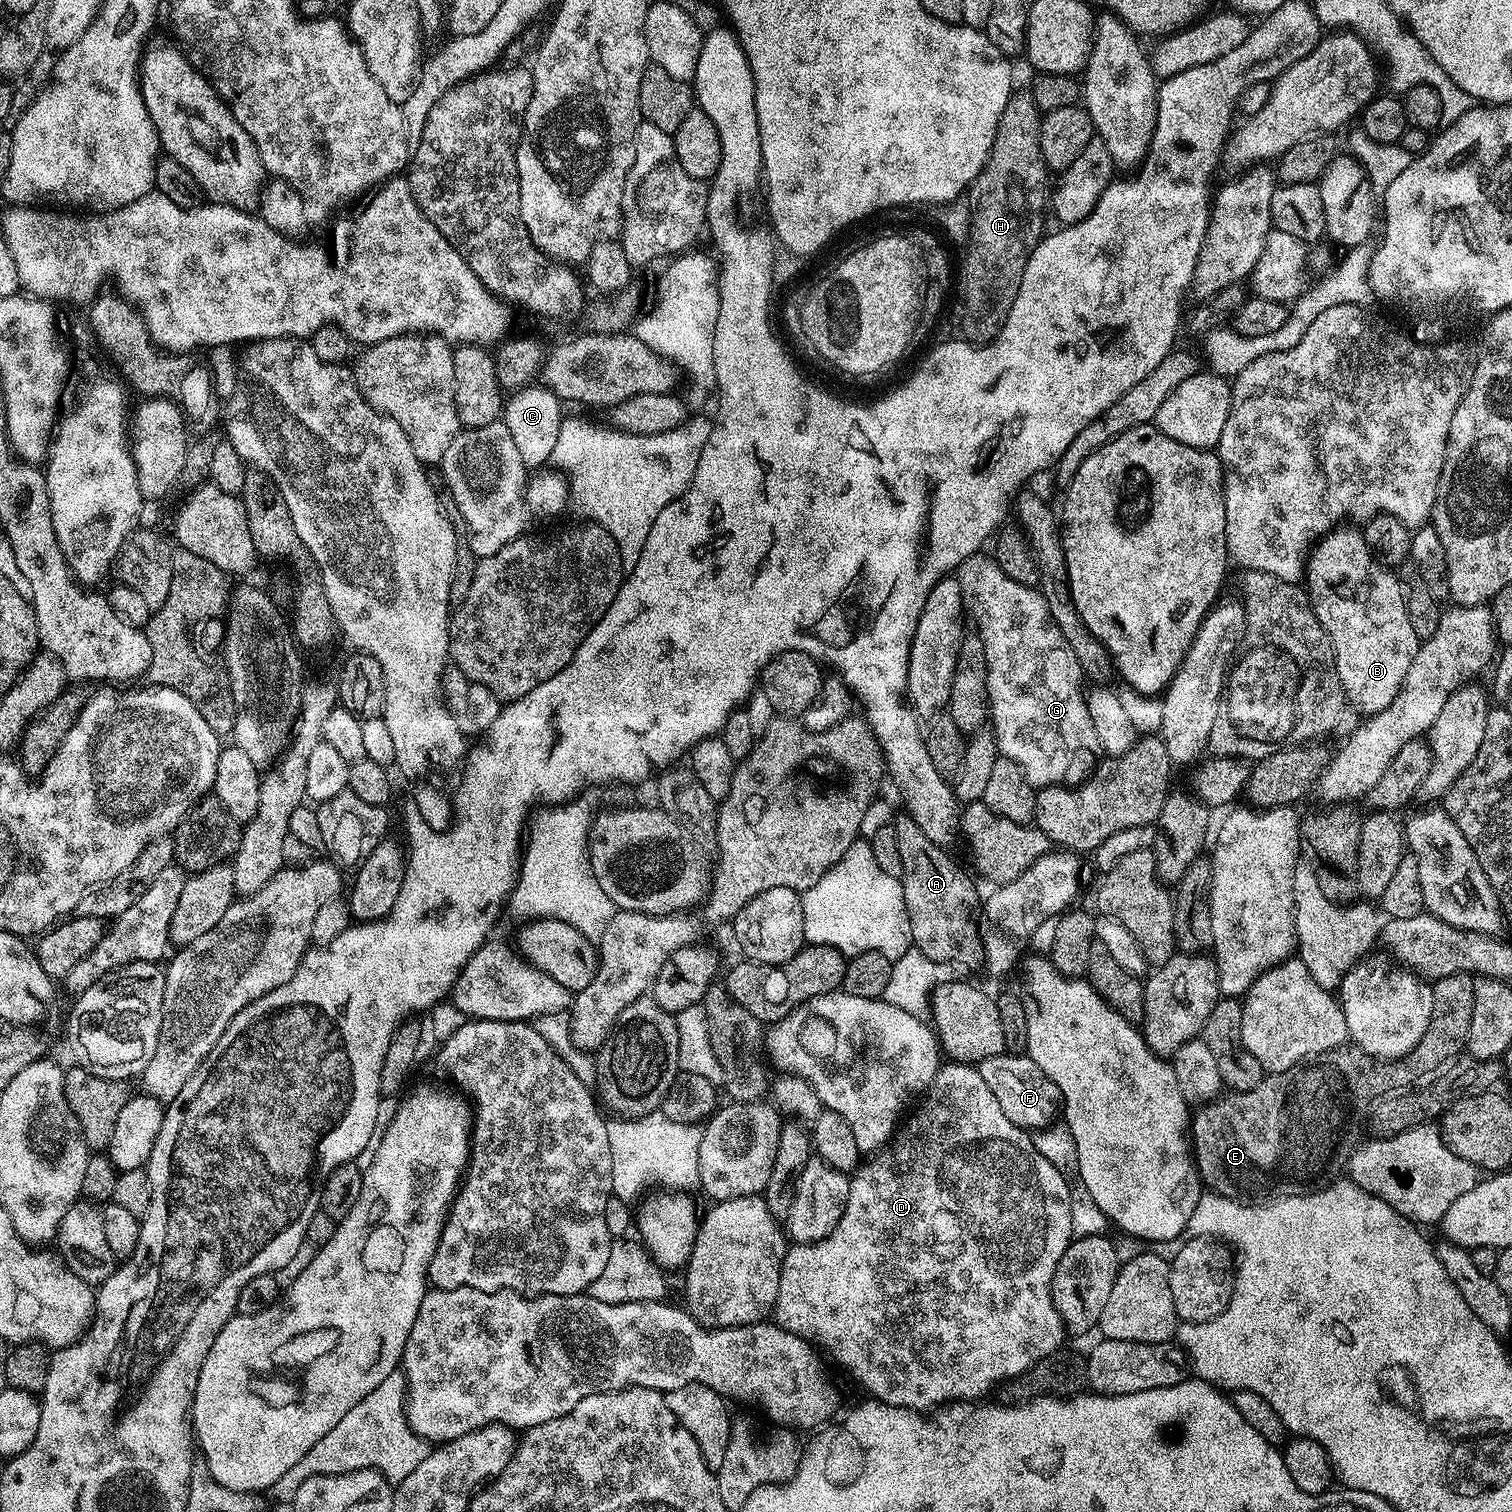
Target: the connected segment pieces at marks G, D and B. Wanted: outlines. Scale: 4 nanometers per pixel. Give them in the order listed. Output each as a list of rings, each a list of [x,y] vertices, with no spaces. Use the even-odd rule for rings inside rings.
[[[977,554],[966,558],[966,562],[962,562],[960,567],[956,569],[954,578],[958,582],[958,586],[962,590],[962,598],[964,599],[964,611],[967,619],[974,627],[974,634],[980,639],[984,657],[986,658],[986,686],[988,687],[988,715],[990,717],[990,731],[996,738],[996,747],[999,755],[1010,758],[1010,762],[1014,762],[1024,772],[1026,782],[1030,782],[1033,788],[1039,790],[1041,788],[1049,788],[1052,784],[1060,784],[1063,776],[1072,768],[1072,759],[1079,752],[1092,752],[1100,748],[1098,742],[1098,734],[1094,734],[1094,722],[1090,720],[1090,710],[1088,709],[1088,701],[1086,699],[1086,677],[1082,666],[1078,662],[1078,658],[1074,654],[1074,650],[1070,650],[1070,642],[1066,642],[1066,638],[1062,634],[1062,630],[1054,622],[1054,618],[1050,614],[1050,606],[1046,606],[1046,598],[1040,592],[1039,587],[1023,584],[1022,582],[1014,582],[1014,578],[1010,578],[1002,569],[996,565],[995,559],[991,555]]]
[[[955,1062],[941,1063],[939,1070],[936,1071],[936,1077],[932,1080],[932,1084],[927,1092],[923,1093],[919,1104],[920,1109],[918,1109],[912,1117],[909,1115],[907,1119],[897,1127],[892,1139],[888,1141],[887,1145],[879,1149],[871,1158],[865,1159],[863,1163],[857,1167],[856,1171],[851,1173],[850,1198],[846,1202],[846,1210],[842,1214],[842,1218],[834,1231],[818,1242],[814,1242],[813,1244],[792,1244],[791,1247],[785,1251],[782,1270],[780,1271],[780,1281],[778,1282],[778,1298],[776,1299],[776,1307],[774,1309],[774,1320],[781,1328],[785,1328],[787,1332],[798,1334],[802,1339],[819,1346],[829,1357],[832,1355],[833,1358],[868,1391],[867,1395],[869,1397],[881,1400],[884,1404],[893,1404],[899,1408],[932,1410],[928,1408],[934,1407],[935,1404],[944,1406],[949,1402],[979,1401],[981,1398],[987,1397],[984,1395],[986,1395],[999,1380],[1009,1379],[1008,1381],[1011,1381],[1013,1378],[1023,1377],[1020,1375],[1022,1375],[1023,1372],[1025,1375],[1039,1360],[1046,1358],[1052,1352],[1061,1351],[1063,1344],[1060,1343],[1063,1342],[1064,1336],[1066,1337],[1066,1329],[1052,1301],[1052,1279],[1054,1278],[1054,1270],[1058,1266],[1062,1254],[1066,1254],[1068,1245],[1071,1244],[1074,1239],[1072,1235],[1072,1223],[1070,1222],[1074,1192],[1071,1187],[1068,1189],[1069,1177],[1065,1175],[1065,1173],[1058,1171],[1046,1158],[1042,1158],[1042,1154],[1038,1154],[1035,1139],[1033,1139],[1025,1129],[1014,1126],[1014,1122],[1010,1122],[1010,1118],[1006,1118],[1006,1114],[1002,1114],[1002,1106],[998,1106],[998,1098],[994,1098],[994,1094],[990,1094],[990,1086],[986,1086],[986,1082],[982,1082],[982,1074],[980,1073],[979,1067],[970,1064],[957,1064]]]
[[[1340,531],[1329,532],[1311,549],[1306,561],[1306,591],[1313,612],[1328,631],[1347,703],[1360,714],[1371,714],[1386,710],[1386,706],[1394,702],[1406,678],[1406,670],[1410,670],[1410,662],[1414,662],[1414,654],[1420,649],[1422,641],[1414,634],[1414,626],[1410,626],[1410,614],[1406,614],[1406,602],[1402,598],[1397,573],[1385,568],[1373,556],[1359,531]]]

